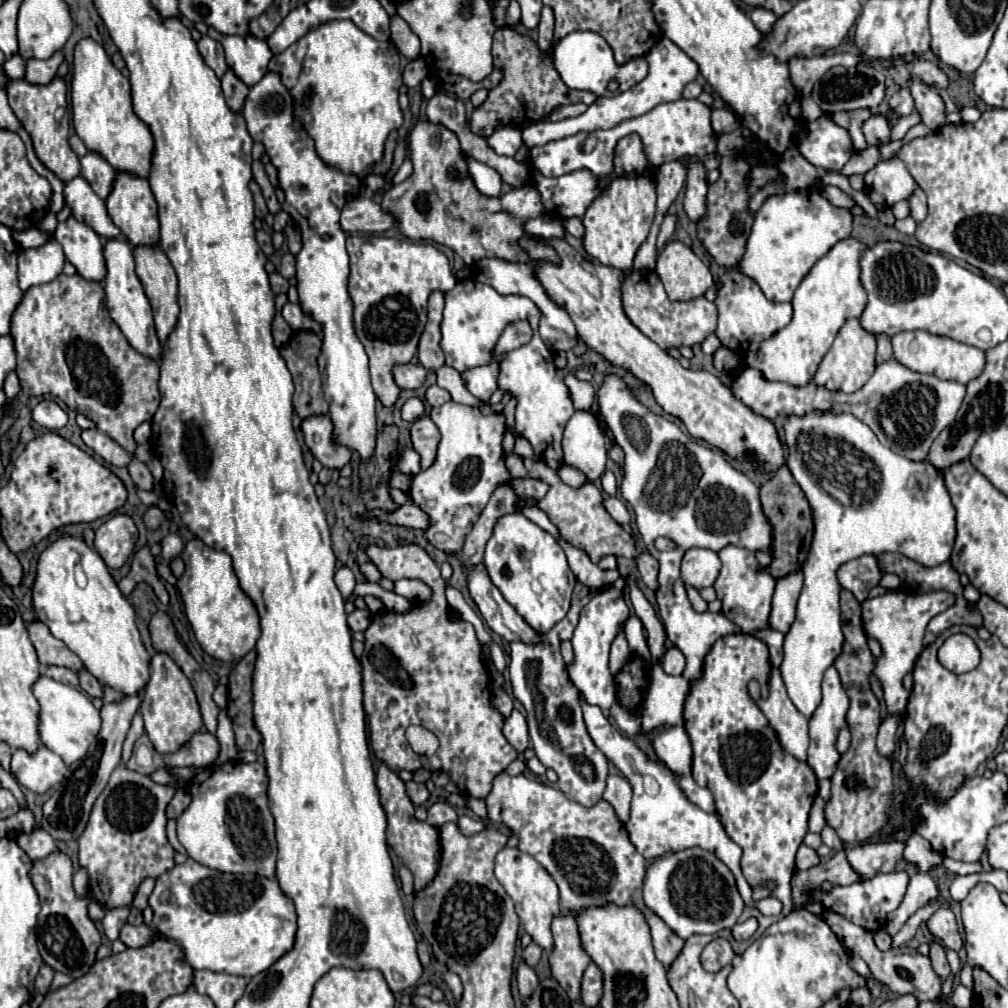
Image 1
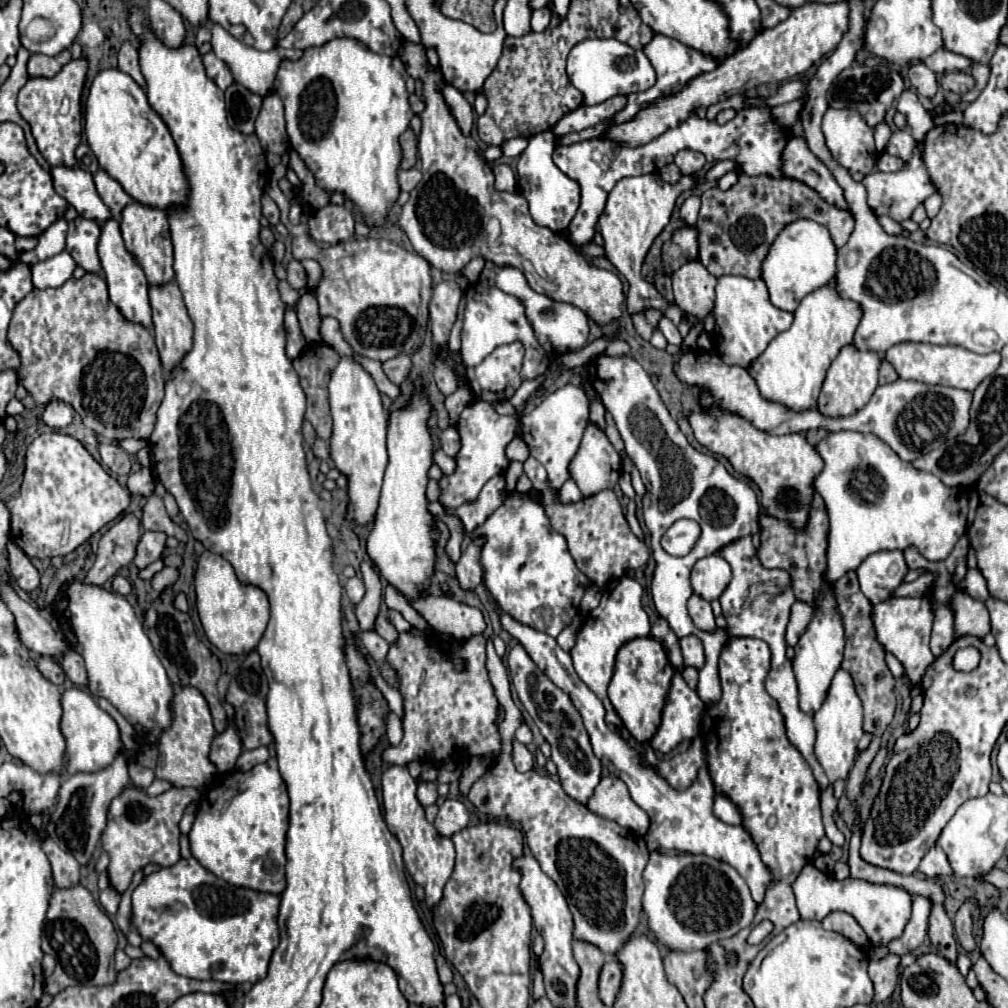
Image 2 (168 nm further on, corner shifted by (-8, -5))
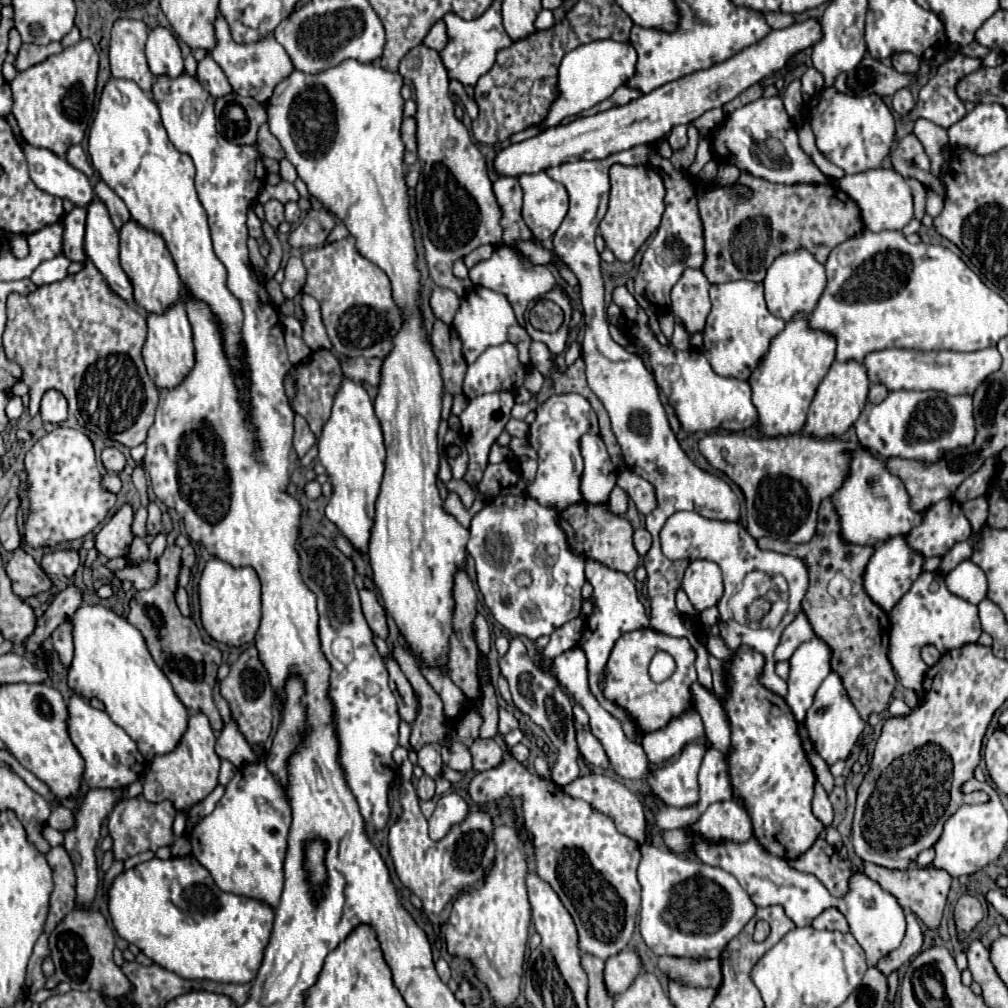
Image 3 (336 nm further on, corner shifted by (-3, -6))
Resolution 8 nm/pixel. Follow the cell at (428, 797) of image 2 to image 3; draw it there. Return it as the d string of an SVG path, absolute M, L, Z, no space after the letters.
M422 775L422 777L418 779L416 793L418 793L418 799L420 799L420 801L432 799L432 797L434 797L434 779L428 777L428 775Z

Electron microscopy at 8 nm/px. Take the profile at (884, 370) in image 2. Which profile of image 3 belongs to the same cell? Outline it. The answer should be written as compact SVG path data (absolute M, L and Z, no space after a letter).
M874 383L874 385L870 387L868 401L872 401L872 403L880 403L880 401L882 401L886 395L888 395L888 389L886 389L886 385L884 385L884 383Z

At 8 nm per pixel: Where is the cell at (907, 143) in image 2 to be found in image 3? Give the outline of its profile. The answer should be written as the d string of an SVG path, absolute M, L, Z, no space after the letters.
M912 133L898 141L896 149L890 153L890 159L900 175L914 177L922 181L922 185L926 185L928 189L934 189L936 193L944 195L944 187L940 179L930 175L930 161L922 149L922 143Z

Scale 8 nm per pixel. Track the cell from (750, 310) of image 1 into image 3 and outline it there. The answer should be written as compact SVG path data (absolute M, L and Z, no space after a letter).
M728 281L710 287L712 311L704 327L704 355L718 375L748 379L762 355L768 351L770 339L784 329L784 319L774 317L764 303L764 287L754 281Z

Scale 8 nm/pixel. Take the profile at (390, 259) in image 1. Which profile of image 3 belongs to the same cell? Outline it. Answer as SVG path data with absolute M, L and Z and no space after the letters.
M352 237L308 249L302 253L302 261L308 269L304 293L312 295L320 303L320 307L324 307L324 325L326 325L328 337L330 337L334 349L338 351L338 355L384 359L388 355L388 351L392 351L392 339L398 335L398 331L404 323L402 309L392 299L392 285L390 285L388 275L356 251L356 241Z

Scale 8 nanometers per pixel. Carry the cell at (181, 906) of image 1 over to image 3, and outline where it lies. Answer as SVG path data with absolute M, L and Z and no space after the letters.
M194 855L170 857L166 861L150 859L120 873L108 891L108 909L116 933L134 943L154 963L184 979L210 979L218 983L250 983L256 977L274 921L274 911L268 903L218 889Z

